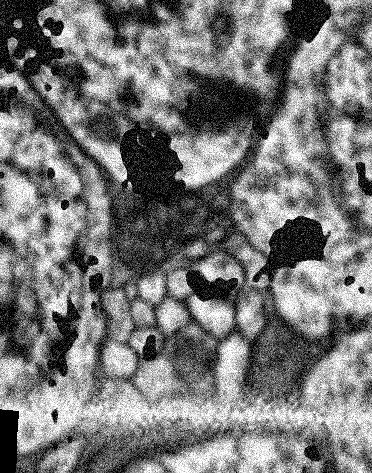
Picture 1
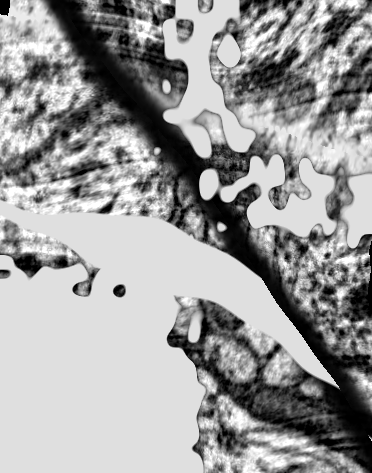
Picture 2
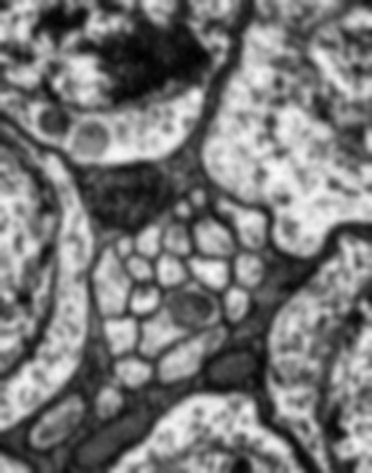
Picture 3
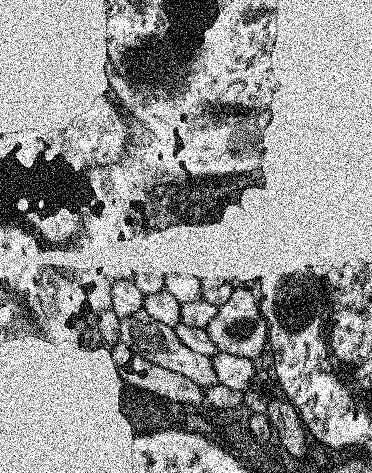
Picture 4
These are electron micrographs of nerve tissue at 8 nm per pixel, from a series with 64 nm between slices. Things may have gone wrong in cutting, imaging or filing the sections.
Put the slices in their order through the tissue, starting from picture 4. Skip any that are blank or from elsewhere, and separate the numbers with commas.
4, 3, 1, 2

